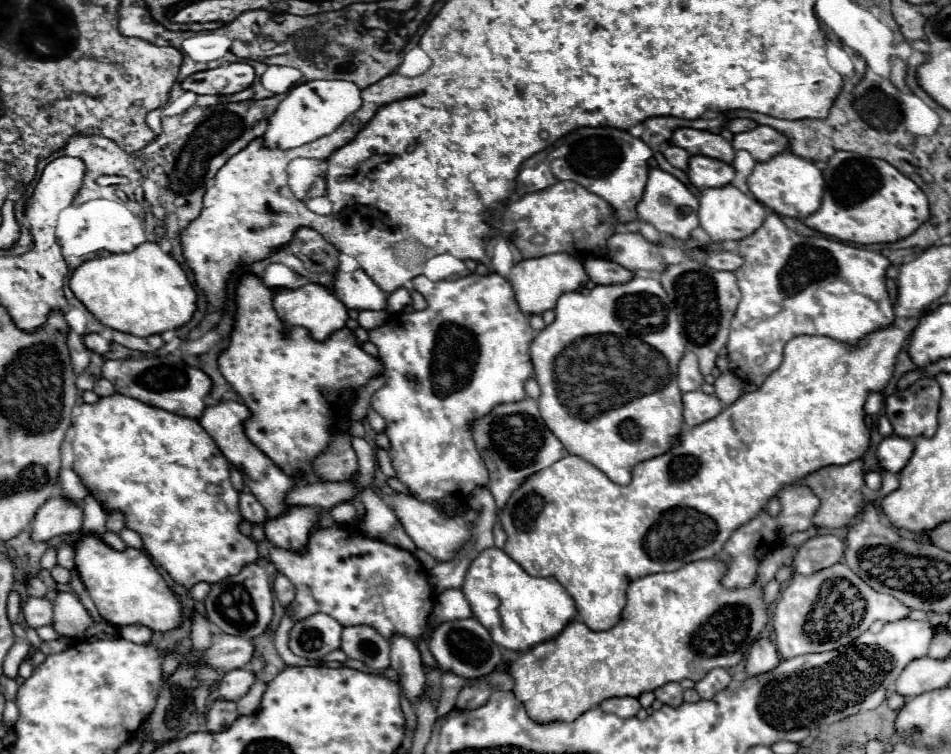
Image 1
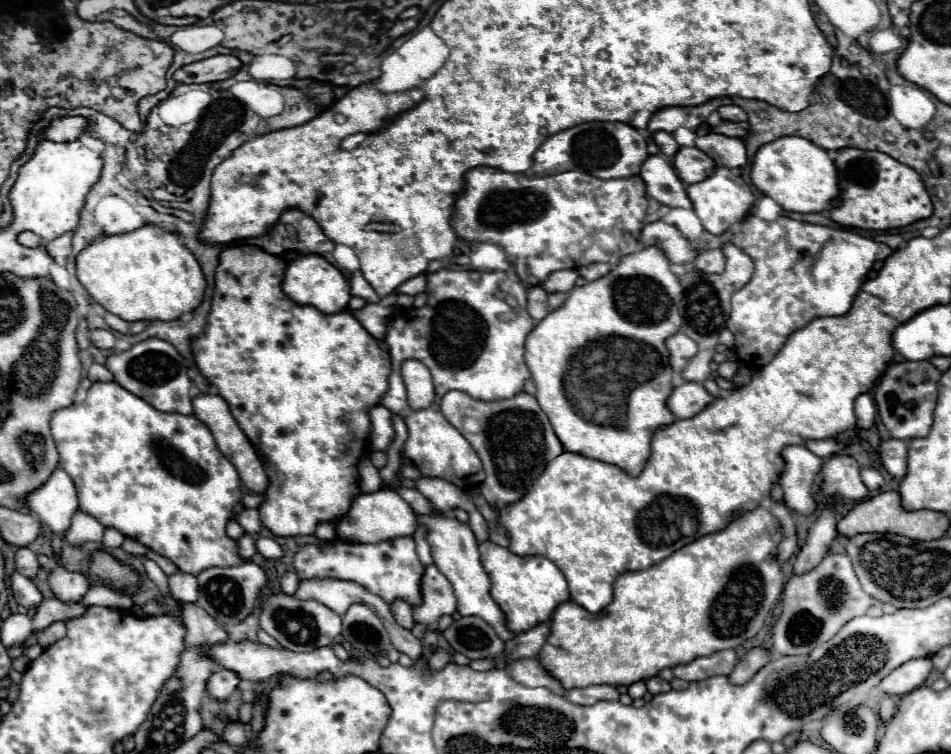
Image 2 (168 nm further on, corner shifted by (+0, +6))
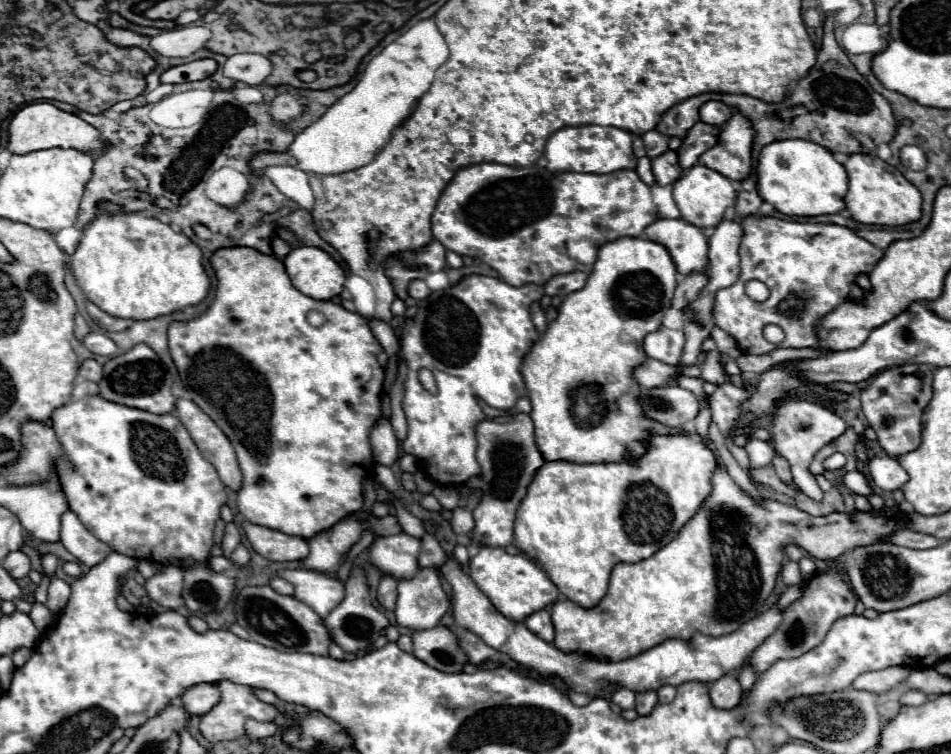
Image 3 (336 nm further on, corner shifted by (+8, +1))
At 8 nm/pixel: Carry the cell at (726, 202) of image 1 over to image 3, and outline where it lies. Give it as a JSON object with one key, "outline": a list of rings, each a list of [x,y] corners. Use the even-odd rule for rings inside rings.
{"outline":[[[694,165],[690,171],[686,171],[686,175],[682,175],[678,181],[674,181],[672,195],[682,213],[682,219],[686,219],[688,223],[694,223],[696,227],[702,227],[702,229],[716,227],[718,219],[724,217],[724,211],[728,207],[732,207],[736,201],[736,191],[730,183],[730,179],[726,179],[718,171],[712,171],[704,165]]]}

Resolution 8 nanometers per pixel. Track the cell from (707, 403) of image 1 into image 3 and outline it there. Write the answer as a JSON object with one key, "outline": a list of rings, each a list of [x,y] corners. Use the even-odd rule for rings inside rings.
{"outline":[[[678,385],[642,391],[638,403],[648,419],[670,427],[688,425],[700,411],[698,397]]]}

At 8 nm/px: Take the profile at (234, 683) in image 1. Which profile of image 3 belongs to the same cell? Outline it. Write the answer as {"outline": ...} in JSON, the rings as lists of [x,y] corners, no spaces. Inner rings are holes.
{"outline":[[[198,683],[182,693],[180,703],[190,715],[206,715],[218,703],[218,689],[212,683]]]}

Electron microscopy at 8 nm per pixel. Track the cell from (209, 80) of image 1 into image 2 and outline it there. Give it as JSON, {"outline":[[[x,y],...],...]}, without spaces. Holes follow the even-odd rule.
{"outline":[[[212,56],[188,66],[182,66],[174,72],[178,84],[206,84],[232,78],[242,68],[242,62],[236,56]]]}

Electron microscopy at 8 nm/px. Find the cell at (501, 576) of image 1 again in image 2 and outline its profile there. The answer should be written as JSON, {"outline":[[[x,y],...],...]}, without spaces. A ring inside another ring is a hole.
{"outline":[[[482,542],[480,544],[480,562],[492,582],[490,596],[504,612],[506,628],[514,634],[528,632],[534,626],[548,622],[552,612],[556,610],[556,606],[570,600],[570,592],[568,592],[564,574],[548,558],[542,558],[542,556],[520,558],[520,556],[512,554],[508,548],[502,548],[494,542]]]}

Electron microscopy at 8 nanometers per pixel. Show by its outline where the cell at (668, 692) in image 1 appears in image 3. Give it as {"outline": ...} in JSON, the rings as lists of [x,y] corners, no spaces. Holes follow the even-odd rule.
{"outline":[[[646,691],[646,693],[636,695],[636,713],[638,715],[648,715],[654,707],[656,707],[656,693],[654,691]]]}

